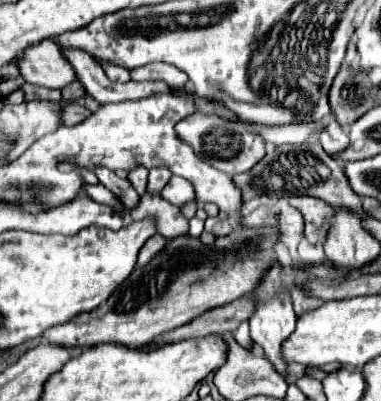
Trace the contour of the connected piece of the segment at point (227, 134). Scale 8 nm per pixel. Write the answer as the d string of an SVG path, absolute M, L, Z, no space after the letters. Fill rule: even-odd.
M191 113L183 121L175 125L175 131L181 141L193 147L197 157L201 157L205 163L215 167L217 171L223 171L227 175L237 175L253 169L263 157L265 157L265 141L261 141L259 135L251 133L247 127L227 121L219 115L205 115L205 113Z

